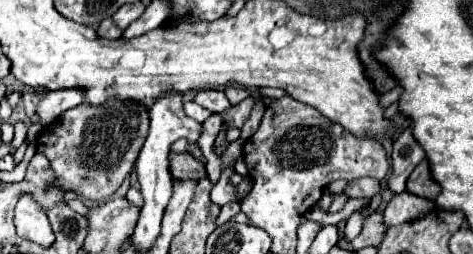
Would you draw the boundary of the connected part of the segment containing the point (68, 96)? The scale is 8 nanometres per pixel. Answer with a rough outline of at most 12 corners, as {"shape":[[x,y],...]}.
{"shape":[[53,90],[37,106],[47,126],[83,104],[83,90]]}

